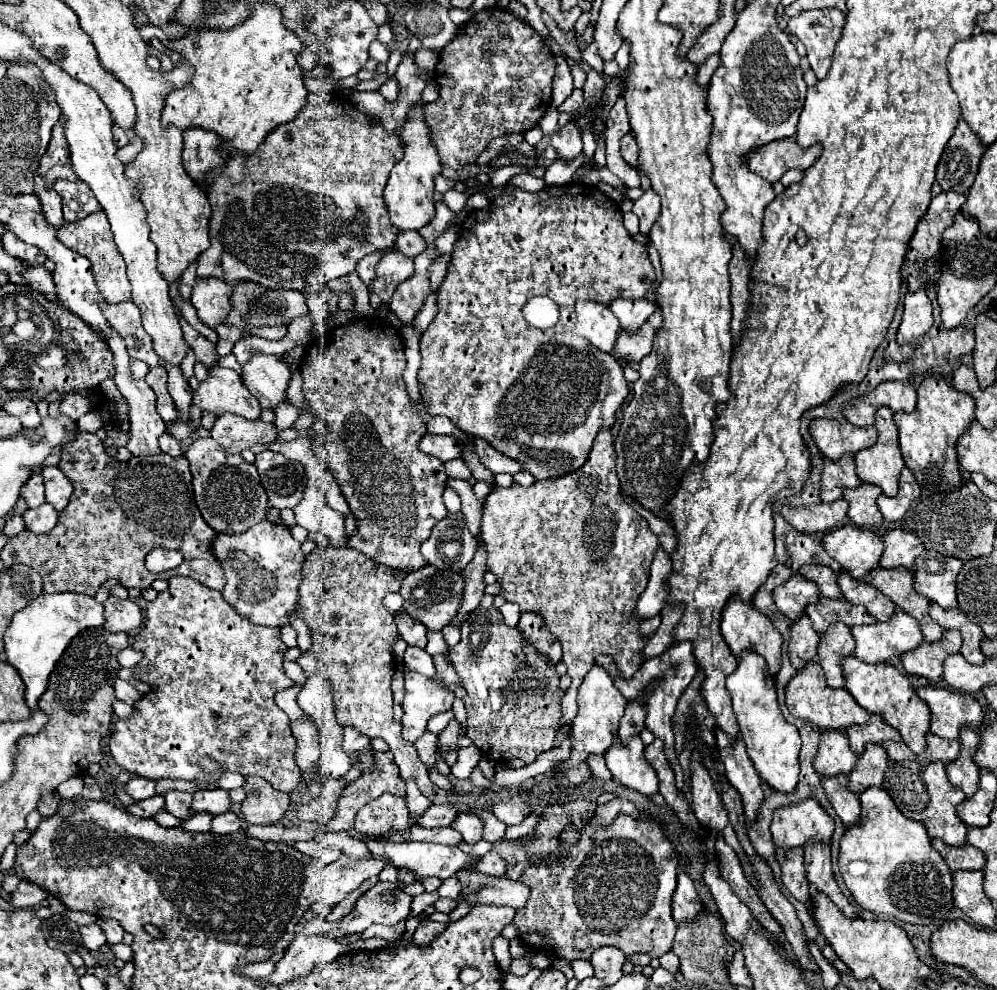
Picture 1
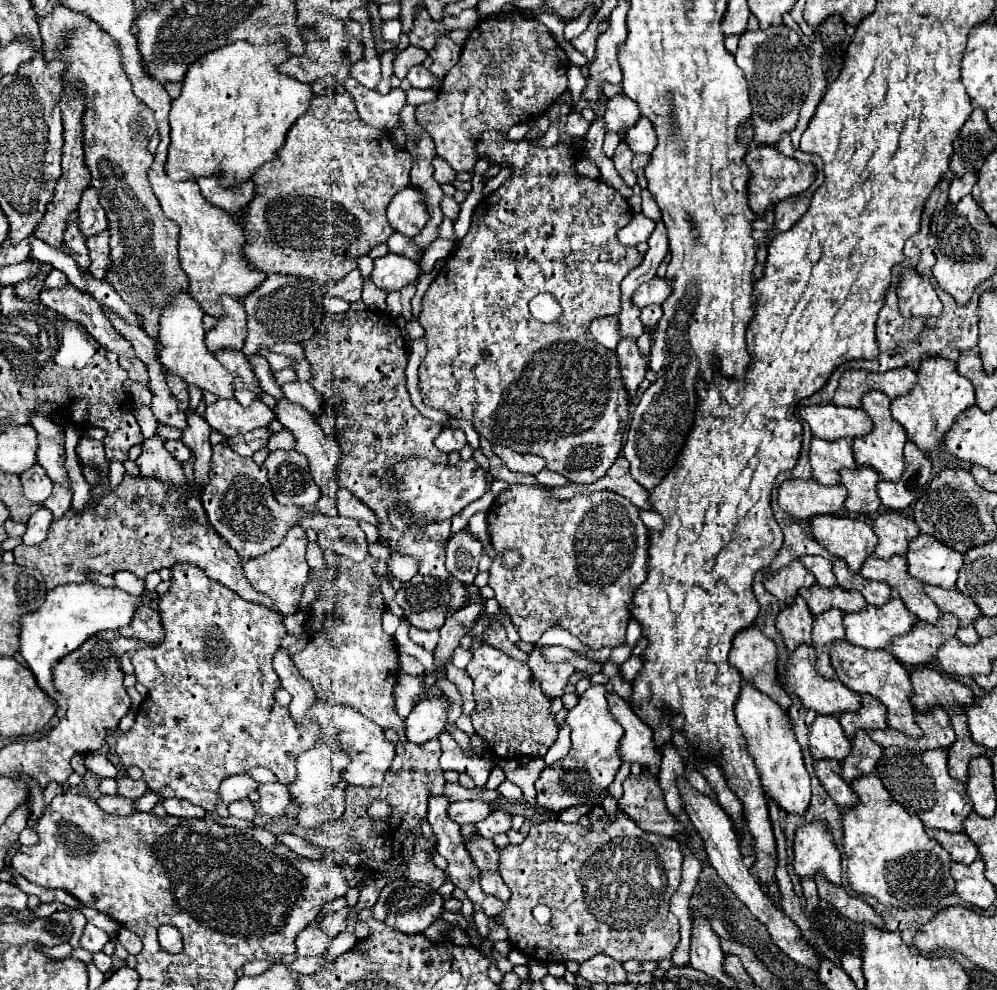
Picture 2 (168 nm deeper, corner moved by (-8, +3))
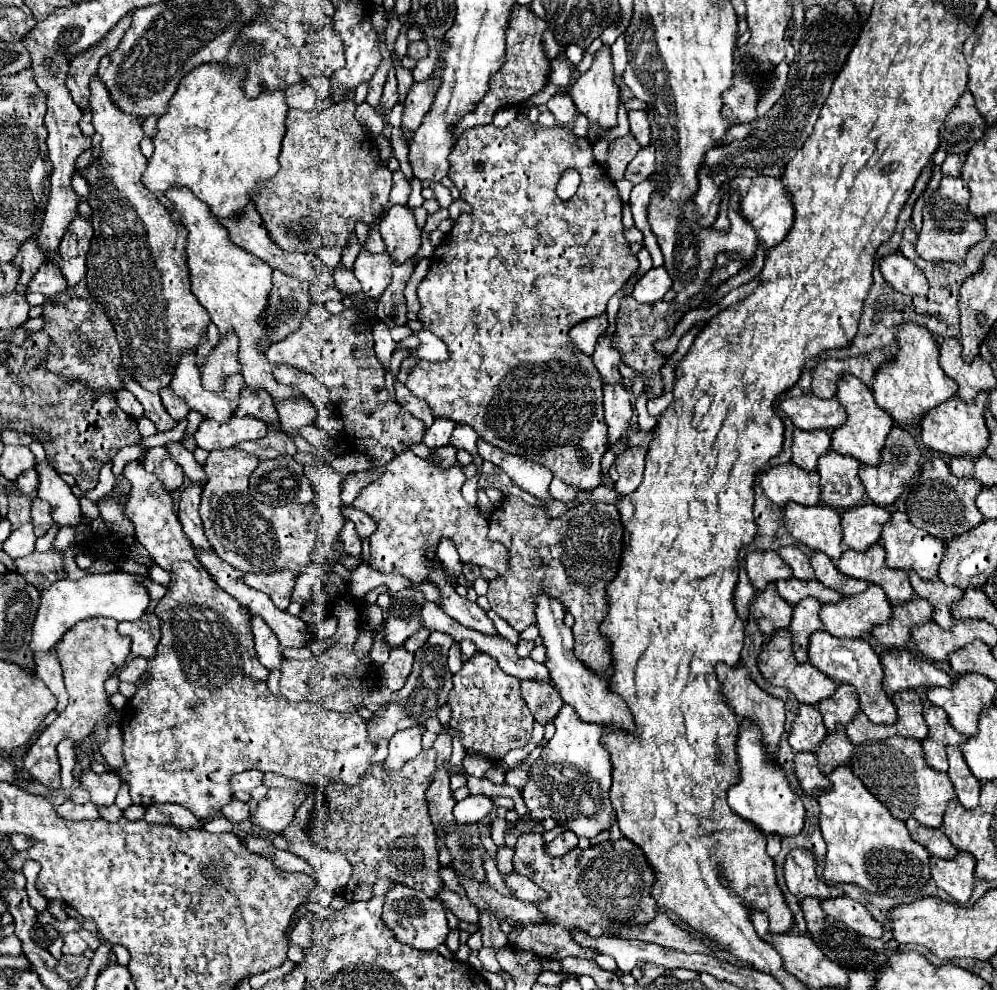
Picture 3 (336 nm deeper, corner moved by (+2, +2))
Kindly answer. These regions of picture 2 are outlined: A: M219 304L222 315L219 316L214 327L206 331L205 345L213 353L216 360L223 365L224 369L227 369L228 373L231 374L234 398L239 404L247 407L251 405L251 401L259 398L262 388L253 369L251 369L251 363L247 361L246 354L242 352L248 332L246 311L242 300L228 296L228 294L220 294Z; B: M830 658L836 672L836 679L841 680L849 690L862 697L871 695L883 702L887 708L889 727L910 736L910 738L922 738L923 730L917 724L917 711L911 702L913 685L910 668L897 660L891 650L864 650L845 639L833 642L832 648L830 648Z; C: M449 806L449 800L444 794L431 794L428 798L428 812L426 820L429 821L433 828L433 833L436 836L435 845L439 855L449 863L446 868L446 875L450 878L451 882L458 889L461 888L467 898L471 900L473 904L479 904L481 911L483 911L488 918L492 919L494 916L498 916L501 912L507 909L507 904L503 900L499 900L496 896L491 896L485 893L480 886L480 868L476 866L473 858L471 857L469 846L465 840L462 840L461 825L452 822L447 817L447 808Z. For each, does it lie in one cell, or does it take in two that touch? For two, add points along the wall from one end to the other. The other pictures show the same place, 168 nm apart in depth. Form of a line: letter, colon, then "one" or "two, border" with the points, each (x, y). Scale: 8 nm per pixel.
A: two, border (241, 350), (225, 347), (219, 348), (213, 353)
B: one
C: one

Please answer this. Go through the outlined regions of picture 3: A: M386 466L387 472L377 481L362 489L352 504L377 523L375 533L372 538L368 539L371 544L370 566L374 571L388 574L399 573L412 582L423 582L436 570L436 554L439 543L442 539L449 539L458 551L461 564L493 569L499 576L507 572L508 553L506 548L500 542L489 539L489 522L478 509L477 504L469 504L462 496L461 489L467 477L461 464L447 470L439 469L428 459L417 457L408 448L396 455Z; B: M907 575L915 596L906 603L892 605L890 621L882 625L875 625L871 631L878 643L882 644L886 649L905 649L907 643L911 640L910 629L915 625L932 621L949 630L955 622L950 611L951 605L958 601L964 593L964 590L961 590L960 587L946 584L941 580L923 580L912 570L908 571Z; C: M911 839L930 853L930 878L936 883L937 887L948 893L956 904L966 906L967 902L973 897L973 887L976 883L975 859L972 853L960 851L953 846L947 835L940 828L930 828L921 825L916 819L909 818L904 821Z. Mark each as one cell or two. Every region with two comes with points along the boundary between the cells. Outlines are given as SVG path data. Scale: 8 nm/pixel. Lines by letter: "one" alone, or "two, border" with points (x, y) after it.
A: one
B: two, border (915, 595), (923, 597), (928, 602), (932, 608), (932, 620)
C: two, border (958, 850), (950, 858), (930, 856)

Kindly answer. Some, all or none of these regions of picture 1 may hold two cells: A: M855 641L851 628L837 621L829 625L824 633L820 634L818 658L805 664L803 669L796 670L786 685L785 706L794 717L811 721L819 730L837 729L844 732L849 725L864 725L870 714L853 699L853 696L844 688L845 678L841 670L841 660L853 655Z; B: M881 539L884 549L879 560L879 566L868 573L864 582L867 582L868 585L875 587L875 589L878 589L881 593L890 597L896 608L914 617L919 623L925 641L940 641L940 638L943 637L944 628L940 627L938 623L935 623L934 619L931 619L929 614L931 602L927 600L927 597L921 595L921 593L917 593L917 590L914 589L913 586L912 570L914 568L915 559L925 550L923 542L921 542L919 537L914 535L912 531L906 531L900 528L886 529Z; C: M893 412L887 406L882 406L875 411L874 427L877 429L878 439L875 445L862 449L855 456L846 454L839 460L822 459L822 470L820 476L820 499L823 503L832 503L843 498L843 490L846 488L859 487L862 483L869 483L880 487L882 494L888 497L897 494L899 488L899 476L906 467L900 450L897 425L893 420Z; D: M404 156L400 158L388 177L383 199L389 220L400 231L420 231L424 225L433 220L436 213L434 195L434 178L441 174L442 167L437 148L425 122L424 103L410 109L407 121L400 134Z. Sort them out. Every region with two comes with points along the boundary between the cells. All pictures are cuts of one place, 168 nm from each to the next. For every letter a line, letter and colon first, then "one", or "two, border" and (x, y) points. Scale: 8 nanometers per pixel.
A: two, border (817, 659), (822, 668), (825, 681), (831, 687), (843, 688)
B: two, border (879, 566), (886, 568), (903, 567), (911, 570)
C: two, border (854, 456), (855, 472), (862, 482)
D: one

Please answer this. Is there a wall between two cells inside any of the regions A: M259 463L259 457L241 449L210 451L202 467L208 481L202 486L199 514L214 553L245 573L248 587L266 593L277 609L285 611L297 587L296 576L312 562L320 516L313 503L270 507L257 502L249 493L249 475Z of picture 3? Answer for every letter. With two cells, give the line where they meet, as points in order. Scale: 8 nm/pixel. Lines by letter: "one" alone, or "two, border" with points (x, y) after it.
A: two, border (245, 574), (247, 572), (267, 573), (269, 571), (288, 569), (295, 576)

